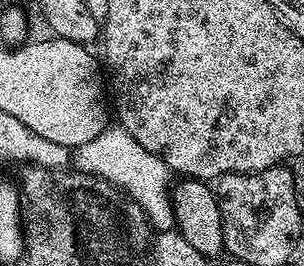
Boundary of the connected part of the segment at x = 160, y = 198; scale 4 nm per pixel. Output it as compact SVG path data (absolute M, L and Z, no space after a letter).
M115 124L106 130L102 130L96 138L77 147L74 154L74 169L76 171L85 174L94 174L96 178L103 178L120 191L126 192L128 195L131 193L130 197L142 206L144 215L146 215L152 223L155 221L157 225L163 226L159 228L167 228L170 227L167 225L172 225L173 202L169 197L169 186L167 190L167 177L169 177L167 163L164 162L162 158L158 158L153 152L141 148L141 144L137 144L137 140L133 140L133 136L129 136L129 132L123 129L122 126Z

